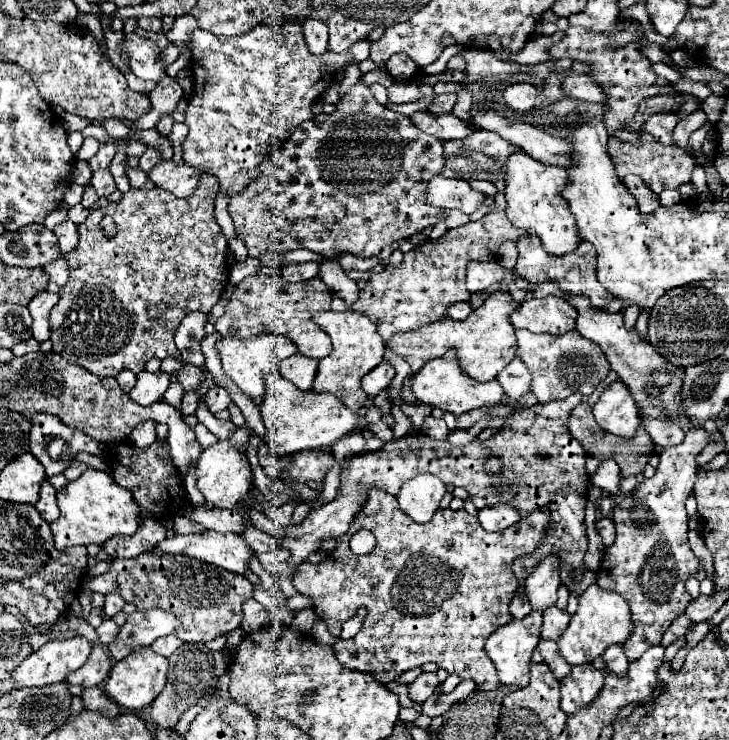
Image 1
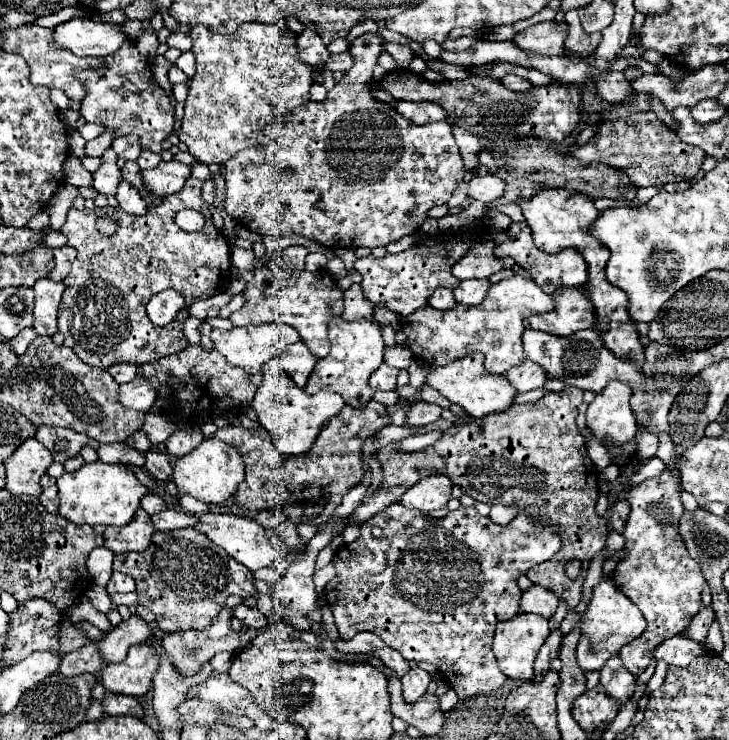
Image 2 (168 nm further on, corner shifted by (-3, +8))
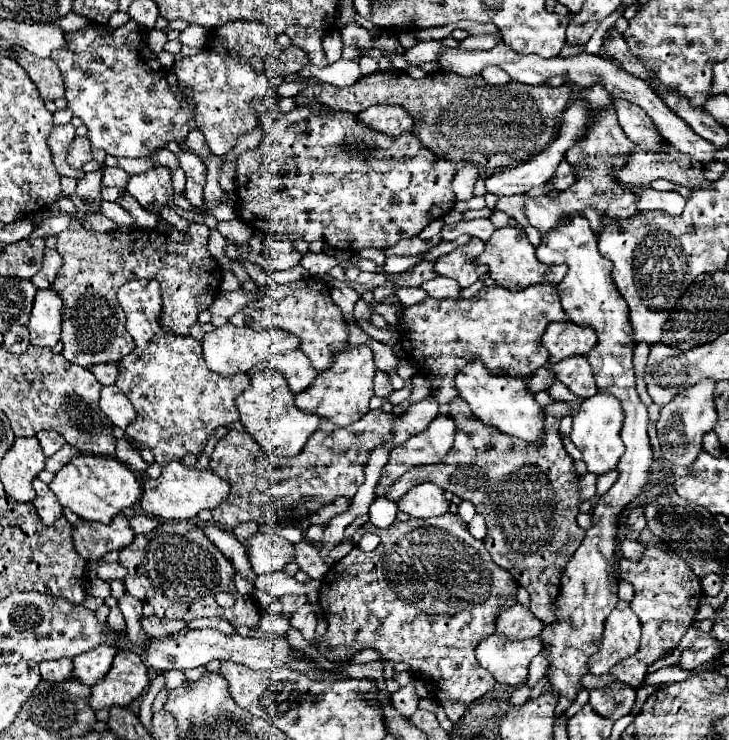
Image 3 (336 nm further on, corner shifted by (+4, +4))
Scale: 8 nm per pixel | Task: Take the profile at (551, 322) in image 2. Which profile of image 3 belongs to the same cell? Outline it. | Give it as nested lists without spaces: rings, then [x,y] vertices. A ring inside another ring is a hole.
[[[554,321],[546,327],[540,343],[548,349],[550,361],[562,361],[572,355],[586,355],[596,341],[592,327],[582,327],[572,321]]]

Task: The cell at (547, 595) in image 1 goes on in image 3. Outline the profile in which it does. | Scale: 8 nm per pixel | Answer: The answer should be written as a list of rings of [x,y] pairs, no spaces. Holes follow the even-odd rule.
[[[516,603],[510,609],[504,609],[496,621],[496,631],[506,633],[506,637],[514,637],[514,639],[536,637],[542,633],[544,627],[546,627],[544,621],[534,617],[530,607],[524,607],[522,603]]]

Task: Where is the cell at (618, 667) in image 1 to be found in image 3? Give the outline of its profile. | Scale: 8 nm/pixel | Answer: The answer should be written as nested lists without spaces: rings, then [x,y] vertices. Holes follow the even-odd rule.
[[[612,681],[608,687],[590,689],[590,705],[602,717],[618,721],[620,717],[632,711],[636,699],[636,689],[630,685],[622,685],[620,681]]]

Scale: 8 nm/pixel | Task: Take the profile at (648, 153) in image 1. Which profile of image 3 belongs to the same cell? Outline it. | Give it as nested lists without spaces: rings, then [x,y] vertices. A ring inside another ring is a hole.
[[[662,141],[662,151],[658,151],[658,153],[644,151],[642,145],[636,145],[636,151],[630,155],[630,161],[626,161],[624,167],[614,169],[614,173],[616,173],[616,181],[620,181],[624,185],[630,185],[630,183],[634,183],[634,185],[650,185],[654,179],[666,179],[666,181],[684,185],[688,189],[694,189],[700,183],[710,185],[704,179],[704,167],[702,167],[702,163],[696,161],[694,157],[688,157],[688,155],[680,153],[678,149],[674,149],[674,145],[670,145],[666,141]]]

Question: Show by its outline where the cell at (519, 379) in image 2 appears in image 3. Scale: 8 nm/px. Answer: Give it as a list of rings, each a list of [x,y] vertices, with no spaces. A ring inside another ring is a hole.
[[[538,369],[534,375],[526,377],[526,383],[528,383],[528,391],[530,393],[546,391],[554,383],[554,375],[548,369]]]

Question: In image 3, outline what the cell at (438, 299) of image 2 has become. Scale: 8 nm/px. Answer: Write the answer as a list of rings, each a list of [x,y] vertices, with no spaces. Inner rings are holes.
[[[404,287],[404,289],[396,291],[396,297],[400,299],[402,305],[416,305],[424,297],[428,297],[428,293],[422,287]]]

